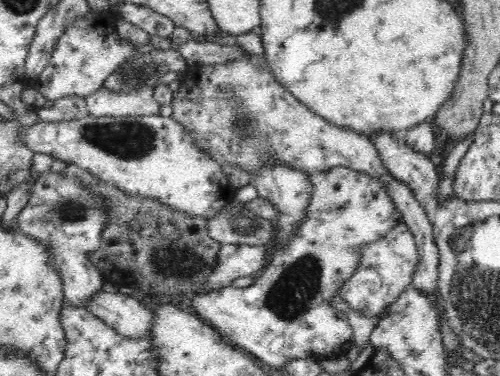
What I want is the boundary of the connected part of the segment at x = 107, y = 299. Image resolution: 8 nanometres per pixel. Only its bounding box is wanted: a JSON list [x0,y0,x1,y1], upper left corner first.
[86,290,154,338]

